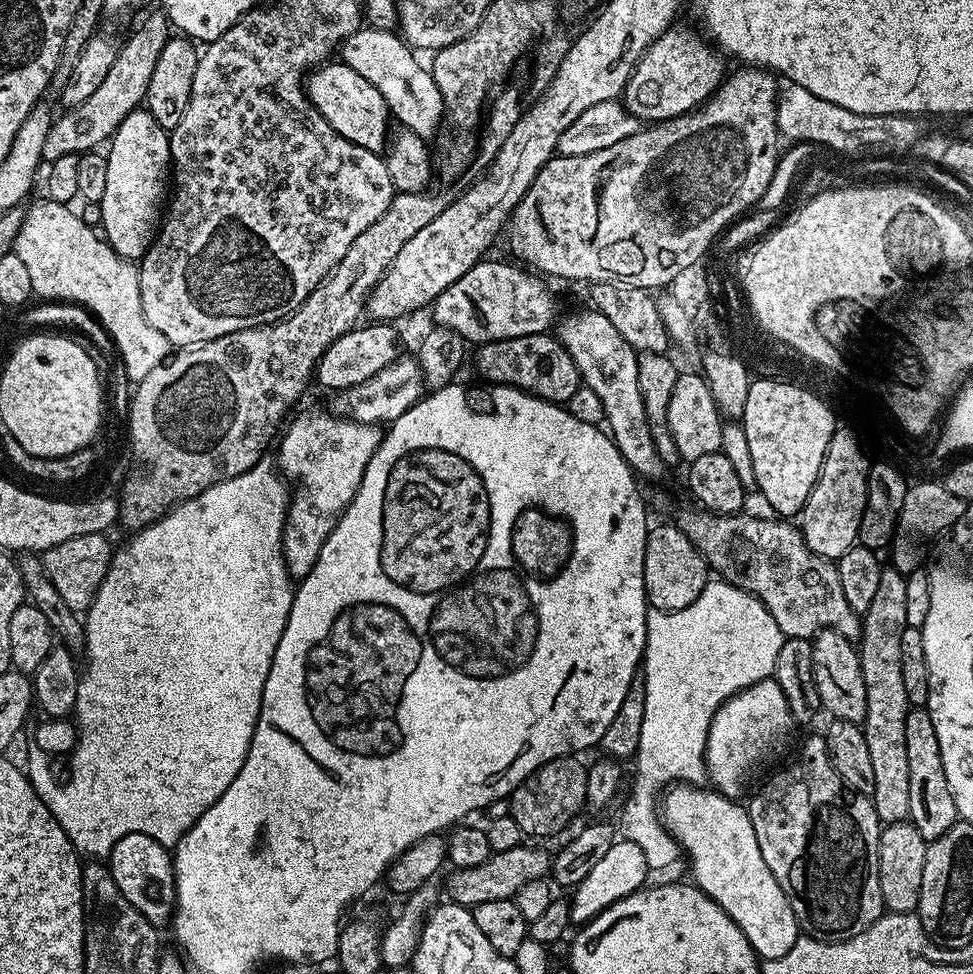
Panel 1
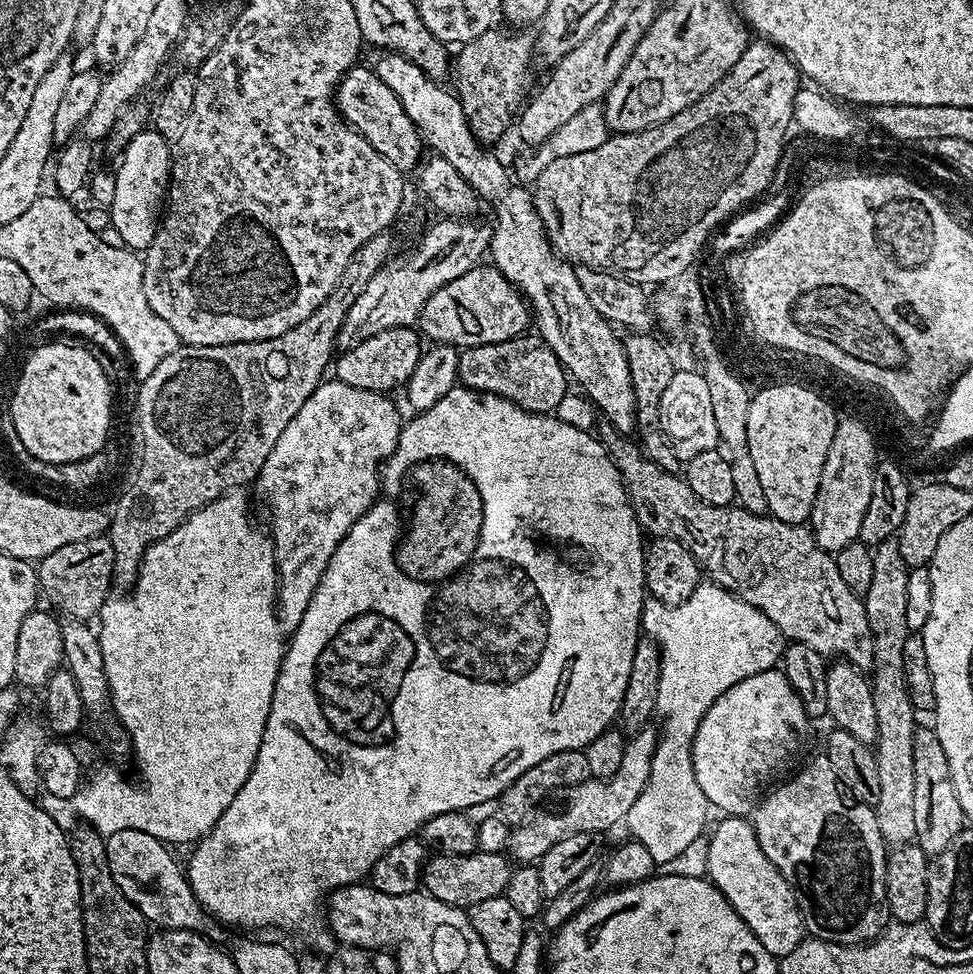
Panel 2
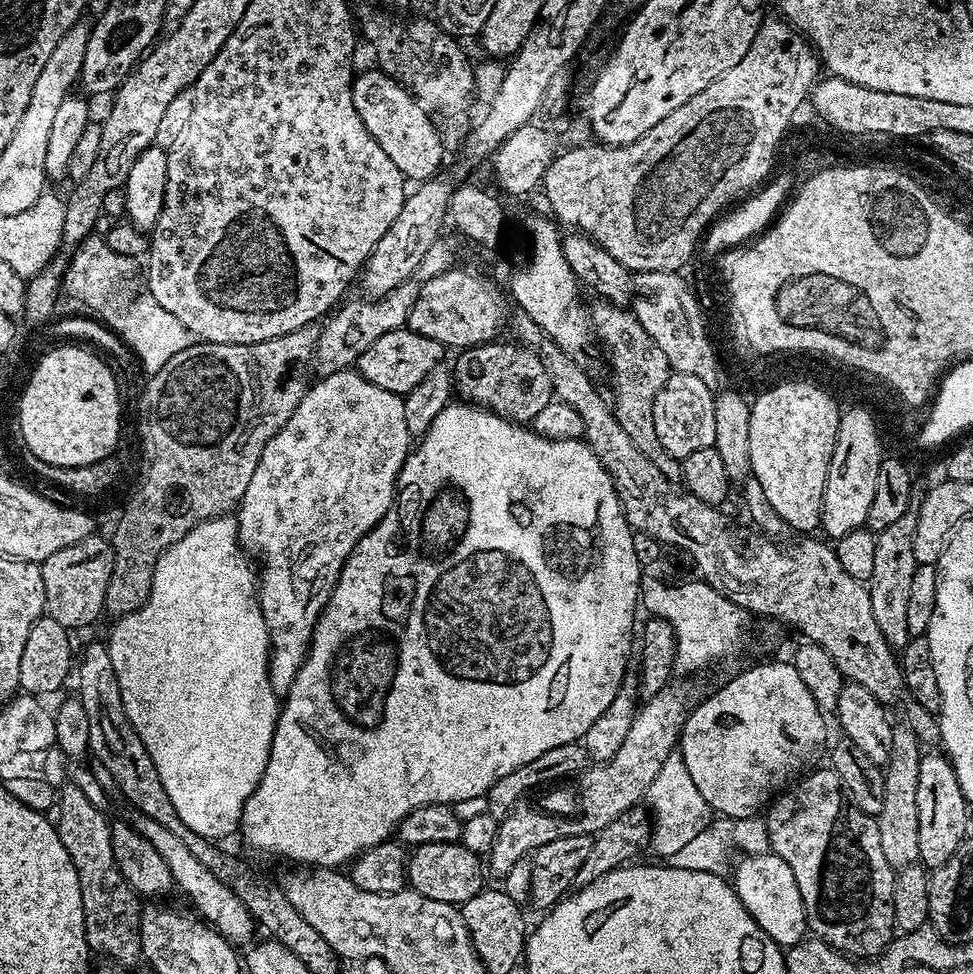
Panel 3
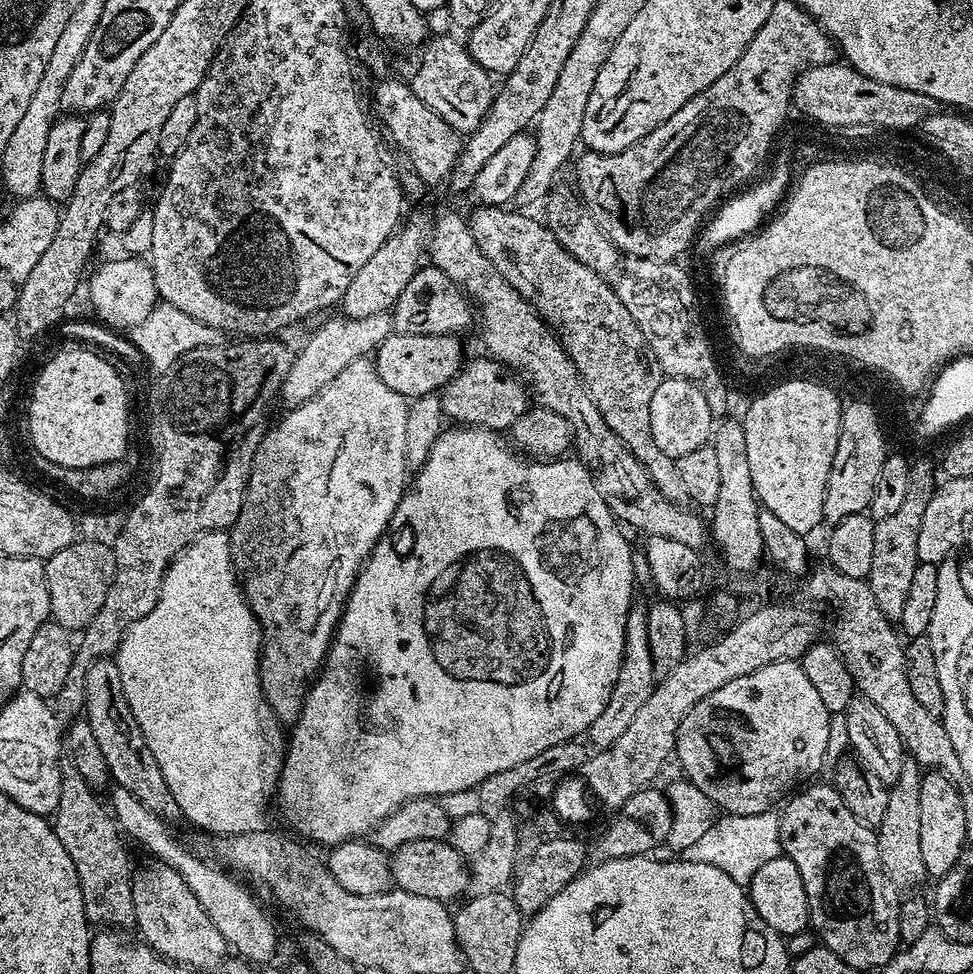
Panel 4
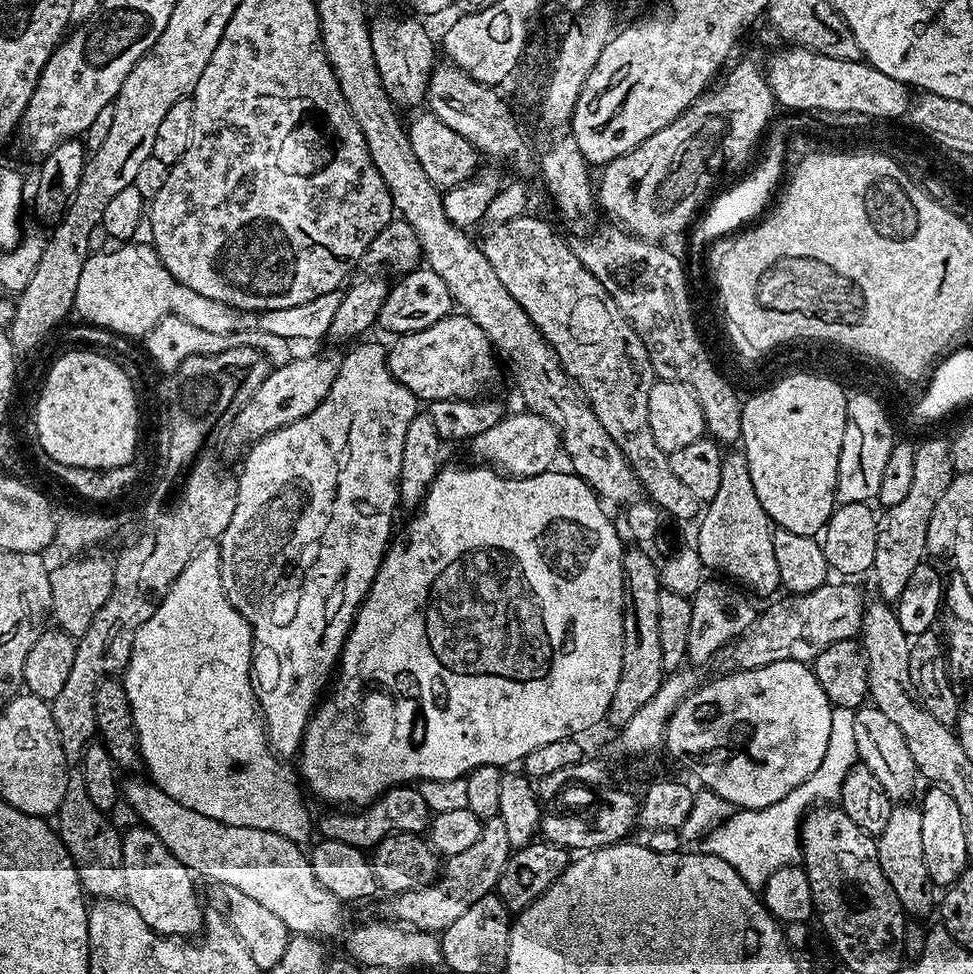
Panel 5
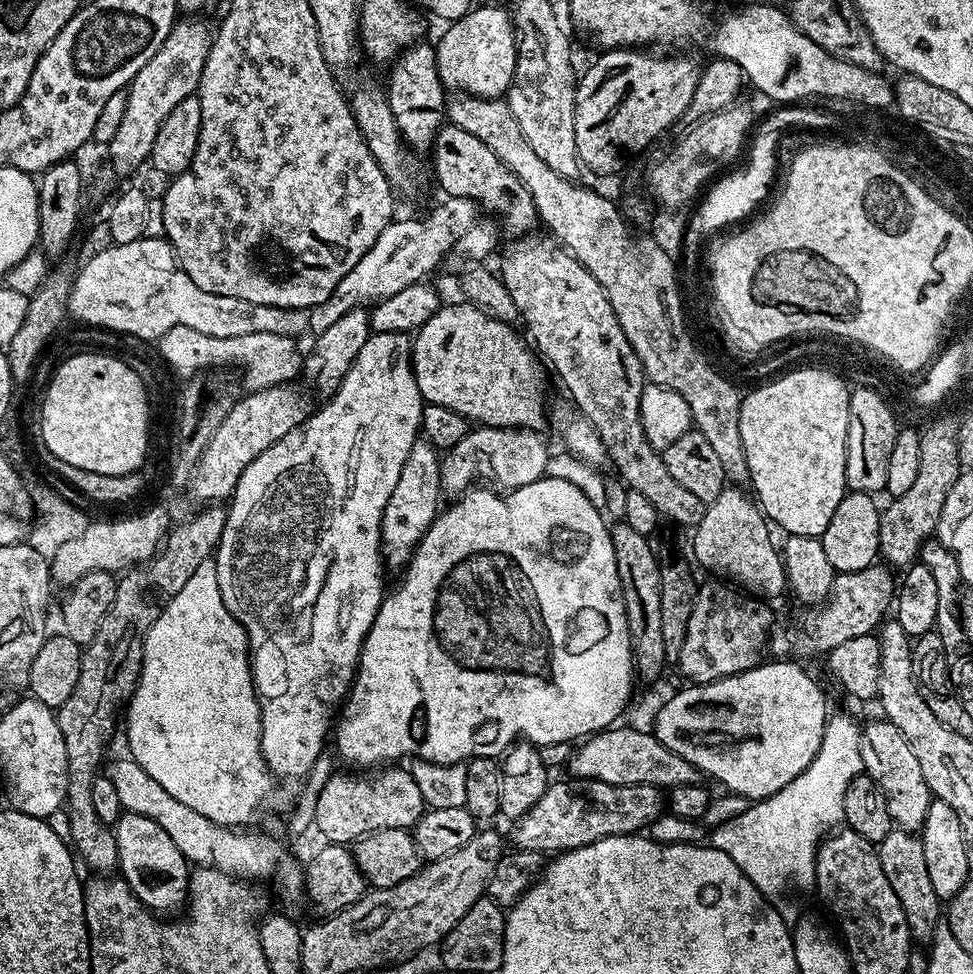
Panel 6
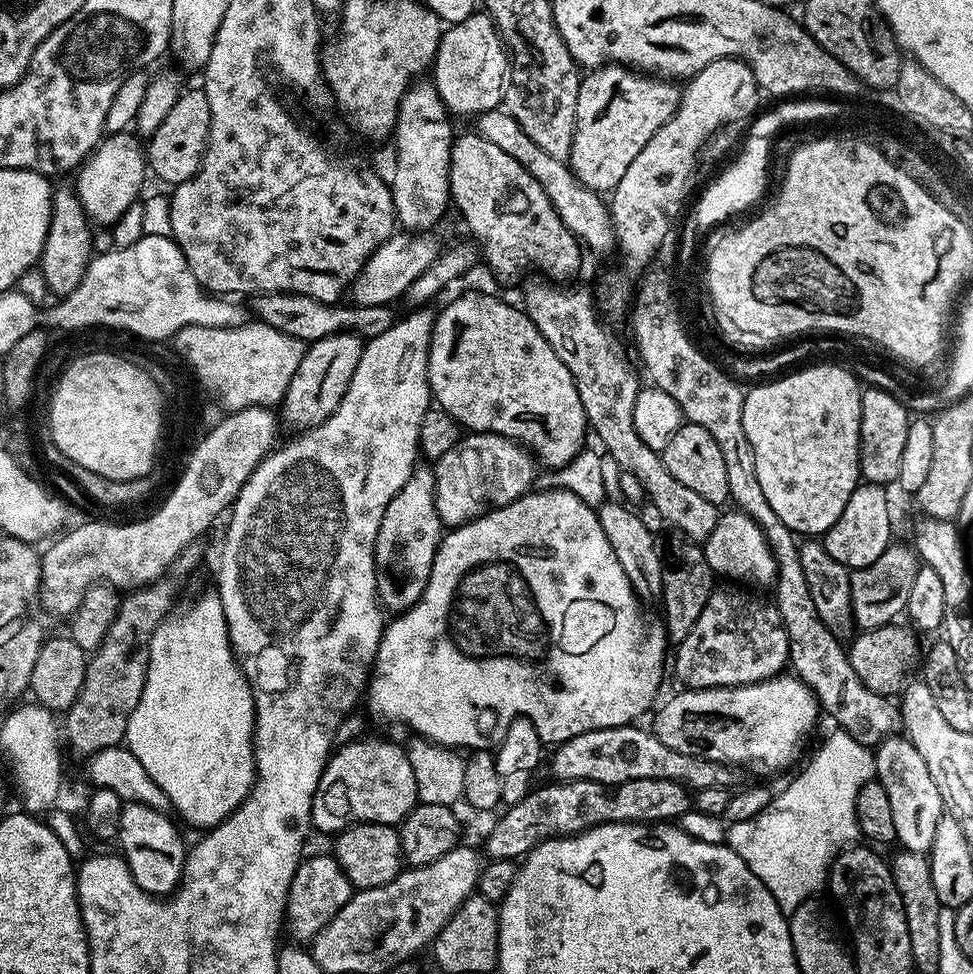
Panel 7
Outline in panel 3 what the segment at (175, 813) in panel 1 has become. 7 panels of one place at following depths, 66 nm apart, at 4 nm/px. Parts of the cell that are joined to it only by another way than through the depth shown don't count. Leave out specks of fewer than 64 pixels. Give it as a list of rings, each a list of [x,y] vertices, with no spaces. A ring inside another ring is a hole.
[[[231,515],[219,516],[213,520],[202,522],[198,526],[194,526],[194,530],[190,530],[190,534],[186,534],[186,538],[182,538],[178,542],[174,542],[162,555],[158,558],[158,562],[154,566],[154,574],[152,575],[152,585],[150,586],[150,594],[148,600],[138,610],[128,612],[115,621],[116,624],[112,628],[112,633],[106,637],[108,645],[108,653],[110,654],[110,662],[114,662],[114,674],[118,678],[118,690],[122,690],[122,706],[126,710],[126,714],[130,718],[130,722],[134,726],[134,730],[138,730],[138,738],[142,738],[142,742],[146,746],[146,750],[150,754],[150,758],[154,758],[154,766],[158,770],[158,778],[162,778],[162,786],[166,786],[166,794],[170,794],[170,802],[174,806],[174,810],[178,814],[178,818],[182,818],[182,822],[190,830],[194,830],[194,834],[198,834],[202,838],[213,842],[223,841],[223,836],[228,836],[232,831],[240,828],[240,819],[242,818],[242,810],[246,806],[246,802],[250,798],[250,794],[254,794],[254,790],[258,786],[258,782],[262,778],[262,774],[266,770],[266,762],[270,758],[270,746],[274,738],[274,730],[276,722],[280,717],[281,701],[278,699],[276,692],[270,686],[270,678],[268,677],[268,654],[270,645],[268,642],[268,631],[266,630],[266,622],[262,618],[262,610],[258,599],[258,572],[254,567],[253,561],[247,552],[240,546],[240,540],[236,537],[236,522]]]

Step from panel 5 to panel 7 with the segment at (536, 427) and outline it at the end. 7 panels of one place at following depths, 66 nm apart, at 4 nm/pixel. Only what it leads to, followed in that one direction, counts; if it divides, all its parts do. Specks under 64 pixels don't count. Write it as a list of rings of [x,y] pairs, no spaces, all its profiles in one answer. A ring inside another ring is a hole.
[[[495,432],[465,435],[434,464],[434,494],[441,525],[466,524],[487,508],[502,508],[505,504],[512,504],[533,487],[535,467],[537,465],[528,449],[515,440],[507,440],[504,436],[497,436]]]

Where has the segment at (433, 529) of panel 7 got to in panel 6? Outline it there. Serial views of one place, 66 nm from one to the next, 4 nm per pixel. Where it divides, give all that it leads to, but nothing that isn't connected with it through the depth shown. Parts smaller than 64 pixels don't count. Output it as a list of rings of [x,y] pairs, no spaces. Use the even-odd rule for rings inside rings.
[[[417,438],[414,446],[410,446],[410,454],[406,454],[394,494],[390,494],[390,502],[386,502],[386,510],[382,514],[380,555],[387,567],[389,564],[392,568],[403,569],[416,553],[416,547],[422,542],[426,530],[430,530],[436,521],[442,508],[441,459],[441,453],[427,438]]]

